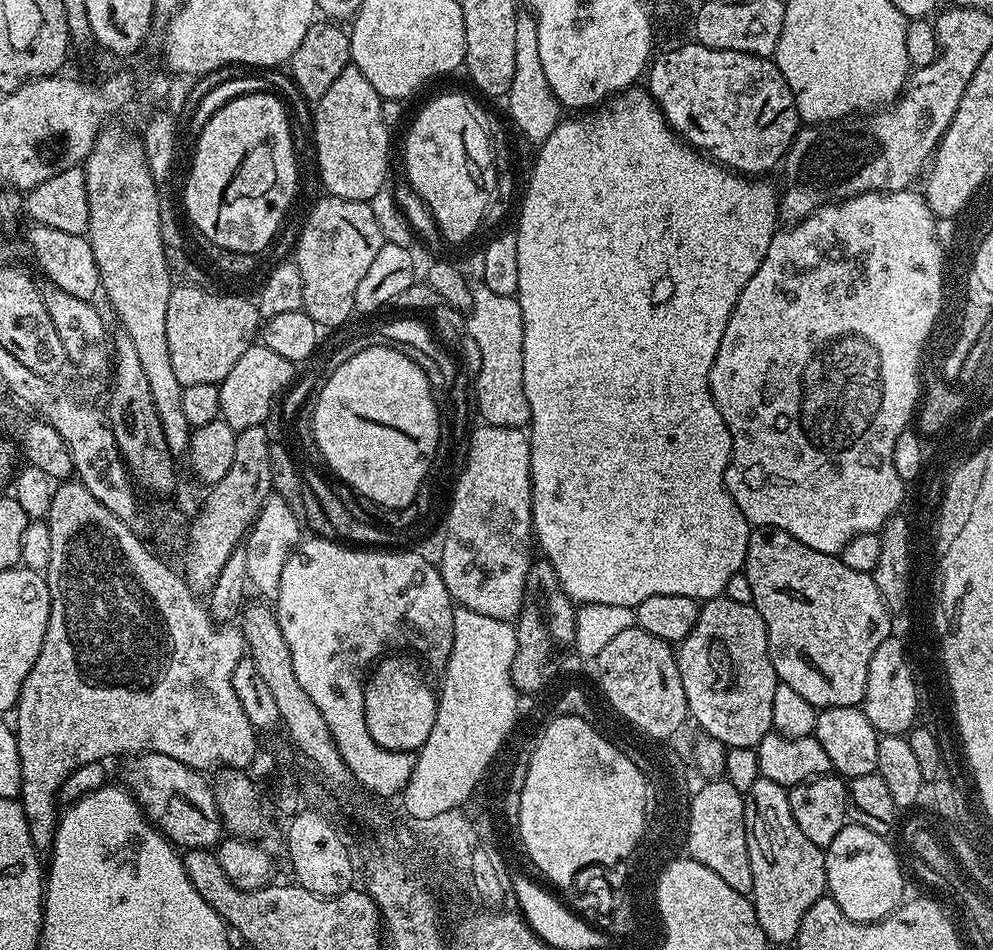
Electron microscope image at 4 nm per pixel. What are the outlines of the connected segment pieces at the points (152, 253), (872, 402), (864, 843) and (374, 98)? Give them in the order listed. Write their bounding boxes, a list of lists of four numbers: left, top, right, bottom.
[[82,127,193,458],[708,191,942,556],[824,822,906,924],[310,66,390,201]]

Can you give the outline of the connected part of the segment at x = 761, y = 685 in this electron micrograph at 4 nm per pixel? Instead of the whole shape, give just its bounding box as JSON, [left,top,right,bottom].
[675,595,778,749]

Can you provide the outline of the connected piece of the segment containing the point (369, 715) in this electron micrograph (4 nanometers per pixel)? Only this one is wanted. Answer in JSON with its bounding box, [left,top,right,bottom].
[364,654,437,753]

